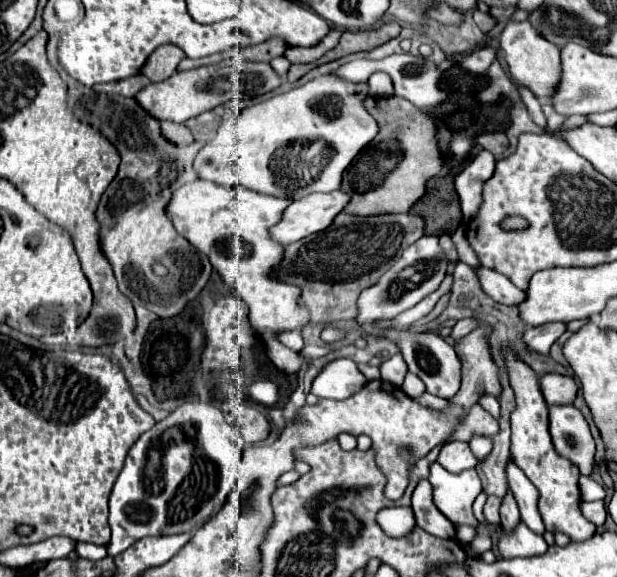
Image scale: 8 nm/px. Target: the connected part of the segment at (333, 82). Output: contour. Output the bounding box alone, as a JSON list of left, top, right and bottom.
[194,74,378,200]

